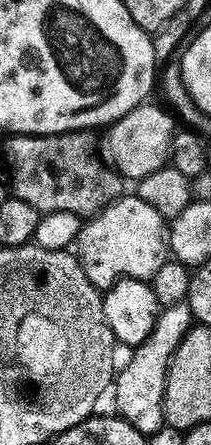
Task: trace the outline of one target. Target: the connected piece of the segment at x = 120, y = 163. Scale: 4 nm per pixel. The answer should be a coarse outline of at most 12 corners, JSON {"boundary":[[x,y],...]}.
{"boundary":[[142,104],[104,131],[101,159],[140,180],[169,162],[175,118]]}

